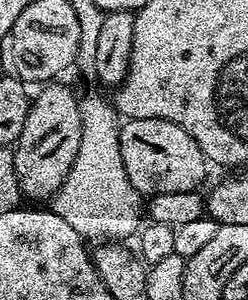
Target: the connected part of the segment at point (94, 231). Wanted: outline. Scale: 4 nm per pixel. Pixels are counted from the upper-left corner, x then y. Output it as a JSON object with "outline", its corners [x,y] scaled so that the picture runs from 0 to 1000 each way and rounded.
{"outline":[[[359,307],[347,320],[331,317],[319,333],[319,380],[327,383],[327,470],[319,473],[319,513],[302,513],[302,540],[286,553],[286,567],[270,580],[270,593],[254,607],[254,620],[238,620],[238,633],[206,660],[206,703],[238,713],[238,727],[278,743],[323,787],[343,790],[359,807],[504,807],[524,793],[548,790],[560,763],[577,747],[577,657],[569,643],[544,633],[544,620],[528,620],[528,593],[512,593],[512,567],[496,567],[496,513],[480,513],[480,447],[496,410],[492,390],[480,383],[468,360],[456,357],[444,330],[423,320],[403,320],[391,307]]]}

